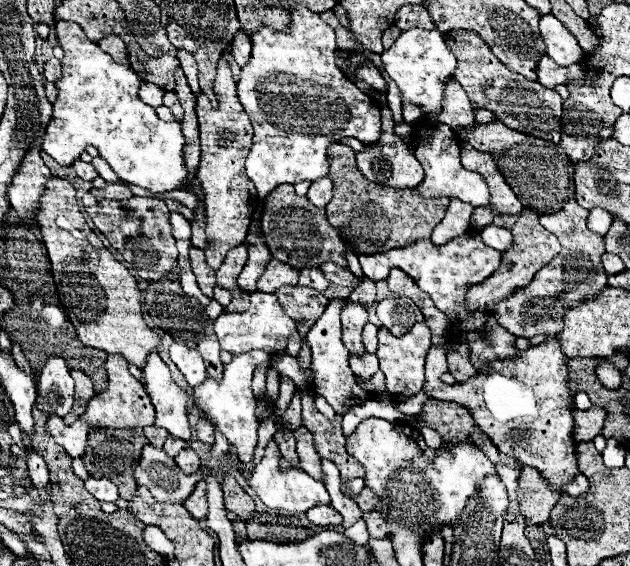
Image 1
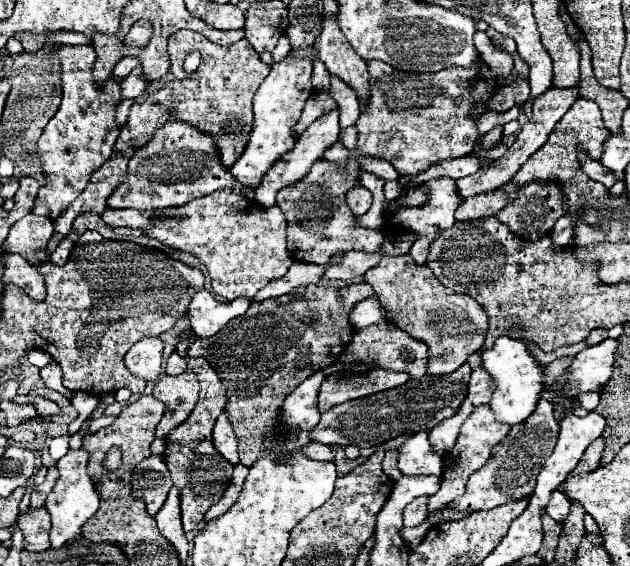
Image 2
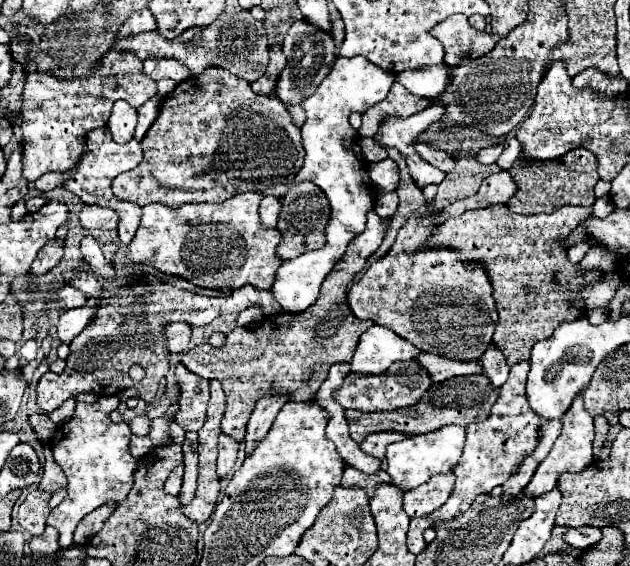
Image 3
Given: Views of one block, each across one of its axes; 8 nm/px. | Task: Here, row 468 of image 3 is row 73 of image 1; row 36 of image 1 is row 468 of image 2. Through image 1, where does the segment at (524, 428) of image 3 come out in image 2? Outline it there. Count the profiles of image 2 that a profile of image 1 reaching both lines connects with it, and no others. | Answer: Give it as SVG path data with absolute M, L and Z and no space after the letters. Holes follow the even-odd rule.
M480 406L476 408L470 418L462 424L460 432L458 432L458 440L454 444L454 448L450 452L444 454L444 474L442 474L442 486L436 494L430 496L428 502L428 510L430 514L436 514L440 510L444 510L448 504L452 504L456 498L460 498L466 492L466 482L470 478L470 474L474 474L478 468L482 468L488 458L492 448L510 432L510 426L496 420L494 412L490 410L490 406Z

